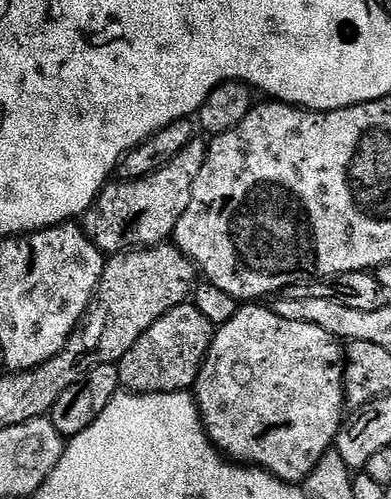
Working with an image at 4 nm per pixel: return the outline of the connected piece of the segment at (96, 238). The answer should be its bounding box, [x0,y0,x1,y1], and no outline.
[83,137,207,256]

